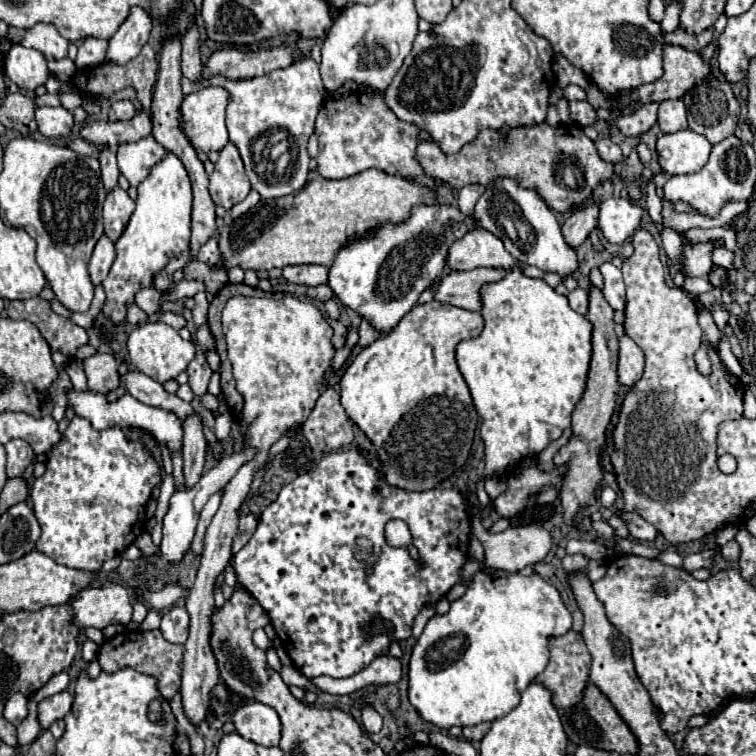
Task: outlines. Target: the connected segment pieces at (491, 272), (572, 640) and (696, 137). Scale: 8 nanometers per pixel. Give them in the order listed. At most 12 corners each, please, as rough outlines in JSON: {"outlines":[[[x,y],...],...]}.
{"outlines":[[[504,270],[450,272],[432,286],[434,300],[480,310],[478,288]],[[578,632],[550,636],[536,684],[556,706],[582,700],[590,652]],[[690,128],[656,140],[668,176],[698,172],[712,144]]]}

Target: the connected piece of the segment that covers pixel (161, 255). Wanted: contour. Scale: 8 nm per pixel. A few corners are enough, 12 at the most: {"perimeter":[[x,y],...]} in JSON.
{"perimeter":[[168,152],[114,242],[102,314],[114,326],[184,254],[192,187]]}

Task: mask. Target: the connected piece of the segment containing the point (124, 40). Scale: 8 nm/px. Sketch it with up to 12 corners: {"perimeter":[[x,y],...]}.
{"perimeter":[[132,6],[110,38],[106,62],[138,56],[152,30],[150,14]]}

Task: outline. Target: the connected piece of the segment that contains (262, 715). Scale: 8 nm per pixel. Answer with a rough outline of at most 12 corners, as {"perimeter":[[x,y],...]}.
{"perimeter":[[252,702],[234,712],[236,732],[260,746],[278,746],[280,718]]}

